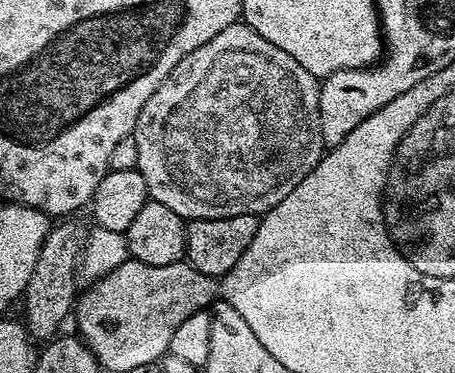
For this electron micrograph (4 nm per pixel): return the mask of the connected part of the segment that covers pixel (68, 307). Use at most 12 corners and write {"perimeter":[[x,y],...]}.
{"perimeter":[[51,226],[28,277],[24,326],[35,340],[63,330],[87,228]]}

